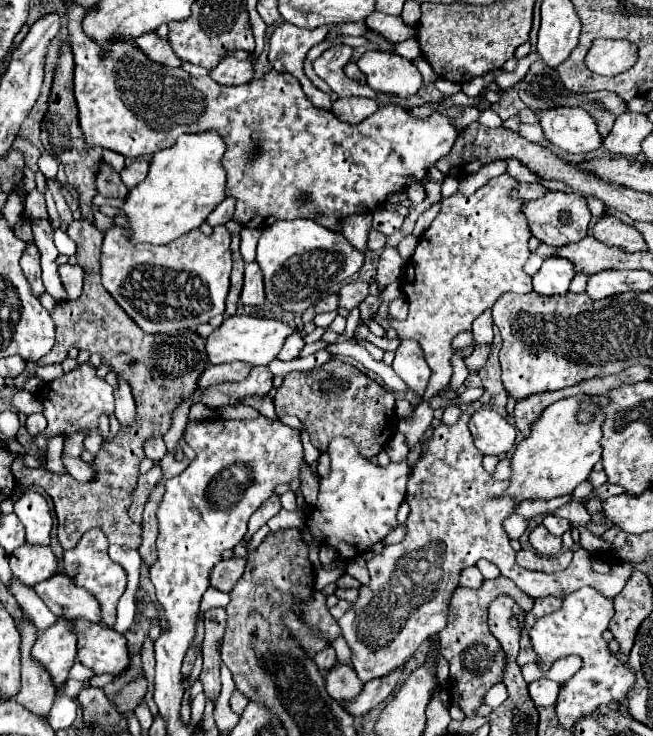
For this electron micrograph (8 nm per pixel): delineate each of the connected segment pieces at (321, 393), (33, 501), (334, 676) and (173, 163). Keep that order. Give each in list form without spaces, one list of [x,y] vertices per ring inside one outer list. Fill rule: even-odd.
[[[331,359],[309,373],[289,373],[275,395],[275,411],[277,417],[281,417],[281,411],[299,417],[305,423],[313,445],[321,453],[327,453],[333,437],[349,437],[357,445],[361,457],[373,459],[397,433],[393,393],[339,359]]]
[[[23,491],[23,495],[15,501],[15,515],[23,523],[29,543],[49,545],[53,517],[43,495],[35,491]]]
[[[335,665],[329,673],[325,673],[325,679],[329,685],[329,695],[339,703],[353,701],[353,697],[357,697],[363,689],[363,681],[347,665]]]
[[[215,131],[181,135],[173,147],[153,155],[145,181],[129,191],[119,215],[113,217],[113,225],[125,229],[129,241],[151,245],[167,245],[191,229],[197,229],[225,199],[225,171],[221,167],[223,153],[225,143]]]

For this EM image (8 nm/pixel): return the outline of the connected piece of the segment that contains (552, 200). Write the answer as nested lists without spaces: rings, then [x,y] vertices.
[[[547,191],[545,197],[529,201],[523,207],[523,213],[531,225],[531,233],[543,243],[555,245],[555,247],[581,241],[587,235],[587,227],[591,221],[591,211],[587,207],[587,201],[581,195],[563,193],[563,191]]]

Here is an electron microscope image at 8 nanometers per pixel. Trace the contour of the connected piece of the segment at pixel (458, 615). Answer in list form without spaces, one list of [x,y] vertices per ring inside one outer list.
[[[507,577],[484,580],[479,589],[465,589],[457,587],[453,593],[453,599],[449,603],[449,623],[447,627],[437,635],[441,641],[441,655],[447,659],[453,679],[453,693],[449,693],[451,703],[459,705],[461,711],[467,717],[477,717],[475,709],[483,705],[485,693],[503,679],[503,665],[505,665],[505,653],[499,645],[499,641],[491,635],[487,625],[489,605],[495,597],[506,594],[528,612],[533,608],[534,599],[521,591],[513,581]]]

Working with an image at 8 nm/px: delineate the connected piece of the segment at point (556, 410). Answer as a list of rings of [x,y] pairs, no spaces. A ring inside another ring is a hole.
[[[589,393],[565,397],[549,405],[535,421],[531,437],[515,447],[511,457],[511,487],[507,493],[513,495],[517,503],[523,499],[553,499],[573,493],[573,489],[589,477],[593,465],[601,461],[601,411],[605,405],[609,405],[607,397]],[[581,401],[589,401],[589,405],[597,407],[593,419],[577,421]]]

